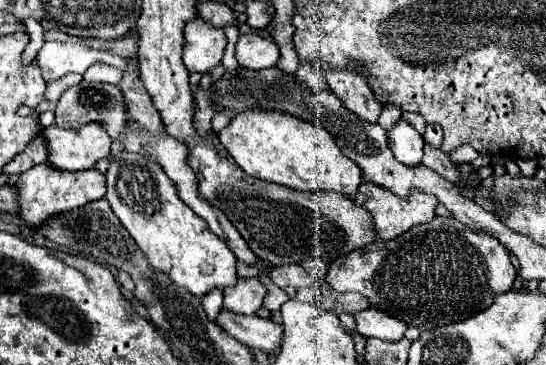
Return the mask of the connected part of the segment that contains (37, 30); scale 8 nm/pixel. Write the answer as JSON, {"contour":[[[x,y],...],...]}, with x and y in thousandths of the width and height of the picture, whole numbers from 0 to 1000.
{"contour":[[[46,52],[42,68],[49,74],[49,90],[57,101],[57,112],[53,112],[53,123],[49,123],[46,145],[42,145],[42,167],[57,173],[64,162],[64,151],[68,151],[68,140],[75,134],[75,123],[82,118],[79,112],[79,74],[68,58],[60,58],[60,52]]]}

